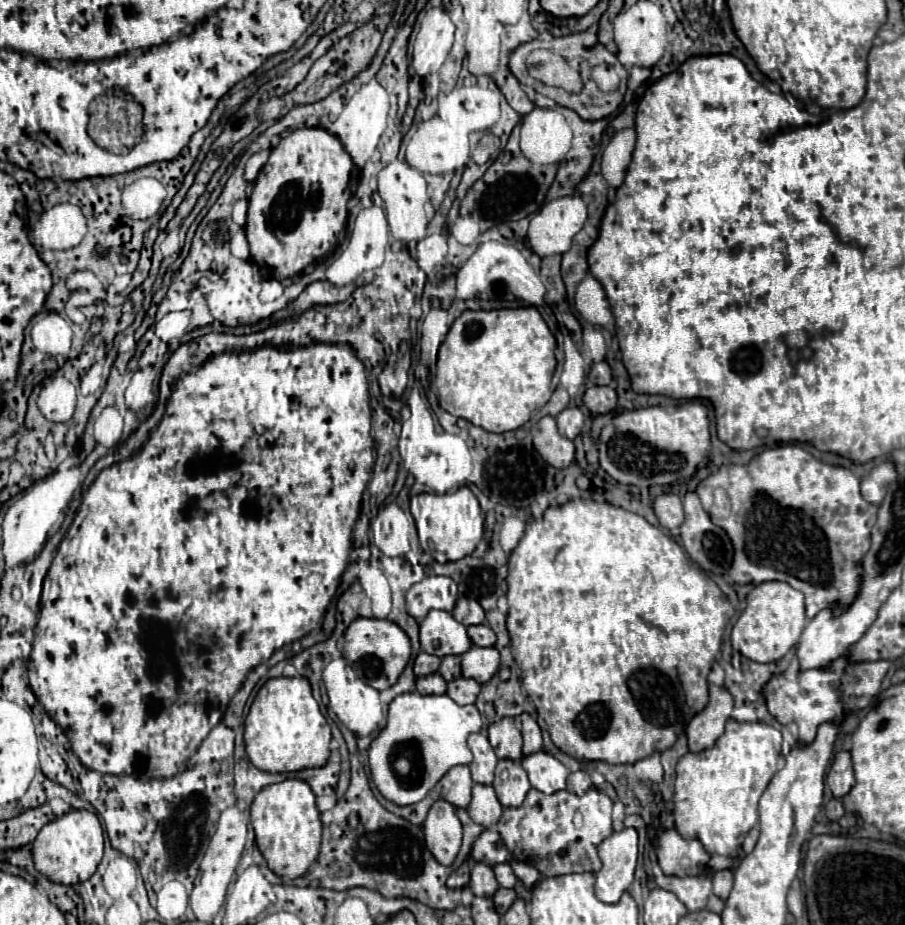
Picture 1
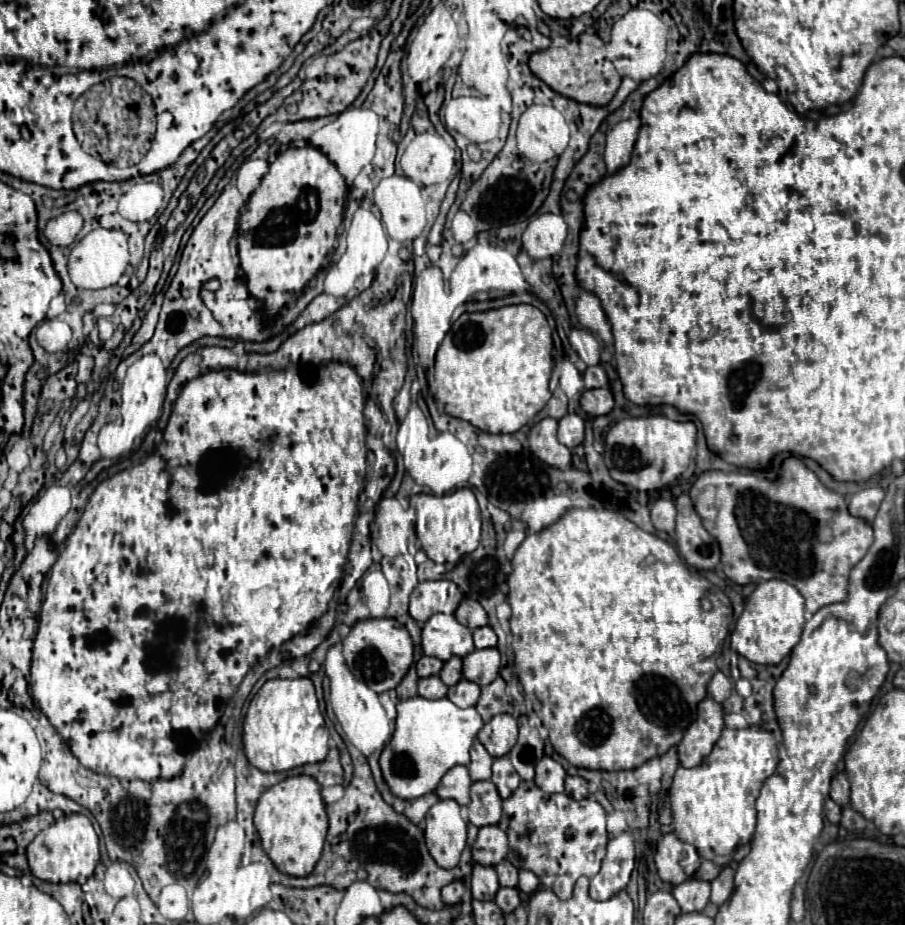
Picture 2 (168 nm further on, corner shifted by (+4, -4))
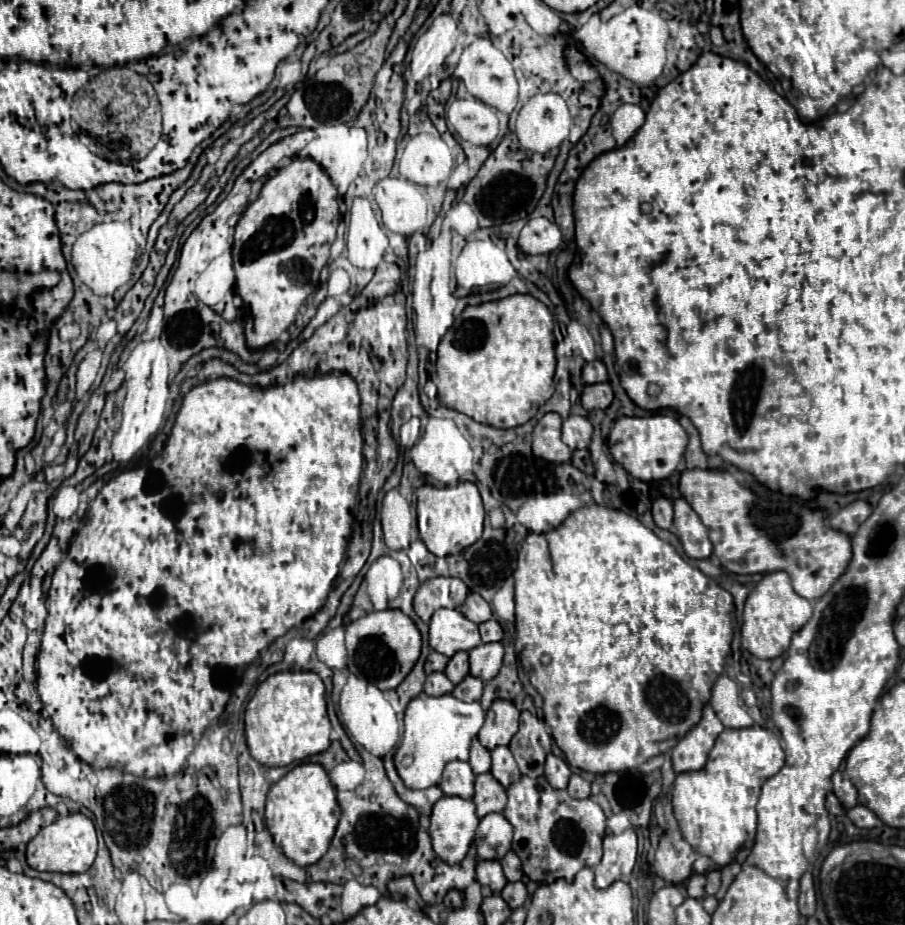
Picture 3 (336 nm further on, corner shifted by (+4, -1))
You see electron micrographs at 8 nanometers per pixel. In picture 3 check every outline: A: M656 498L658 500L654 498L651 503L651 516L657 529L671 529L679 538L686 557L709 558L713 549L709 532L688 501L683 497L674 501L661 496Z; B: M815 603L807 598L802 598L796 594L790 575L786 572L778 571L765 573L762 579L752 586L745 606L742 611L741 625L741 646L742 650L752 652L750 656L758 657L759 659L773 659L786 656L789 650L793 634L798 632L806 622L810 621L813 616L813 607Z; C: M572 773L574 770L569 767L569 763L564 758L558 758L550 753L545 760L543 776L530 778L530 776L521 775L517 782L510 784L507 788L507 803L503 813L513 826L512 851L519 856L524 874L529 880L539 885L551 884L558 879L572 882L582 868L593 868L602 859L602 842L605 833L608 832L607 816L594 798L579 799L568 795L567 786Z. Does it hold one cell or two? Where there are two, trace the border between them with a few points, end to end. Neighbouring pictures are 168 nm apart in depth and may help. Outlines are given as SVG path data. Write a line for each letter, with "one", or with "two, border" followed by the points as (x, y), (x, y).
A: two, border (673, 501), (672, 515), (672, 528)
B: one
C: two, border (543, 774), (553, 787), (566, 789)

